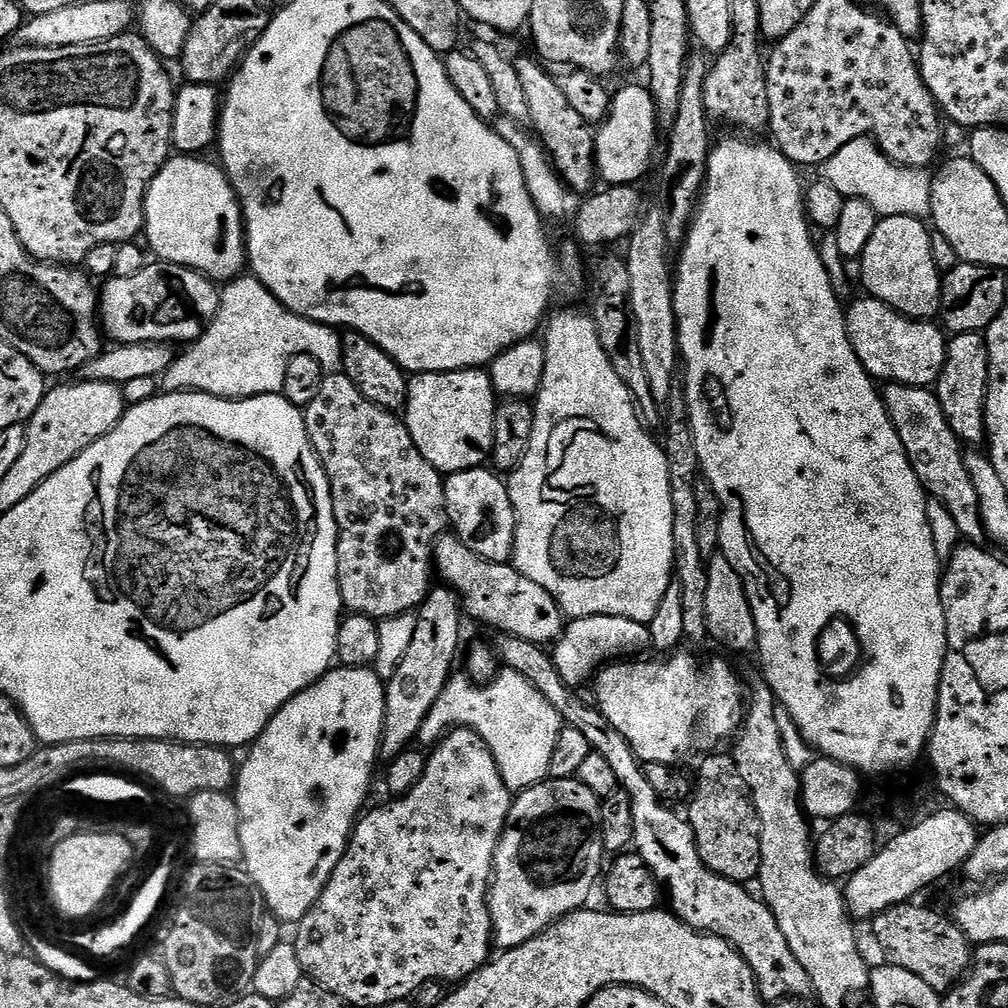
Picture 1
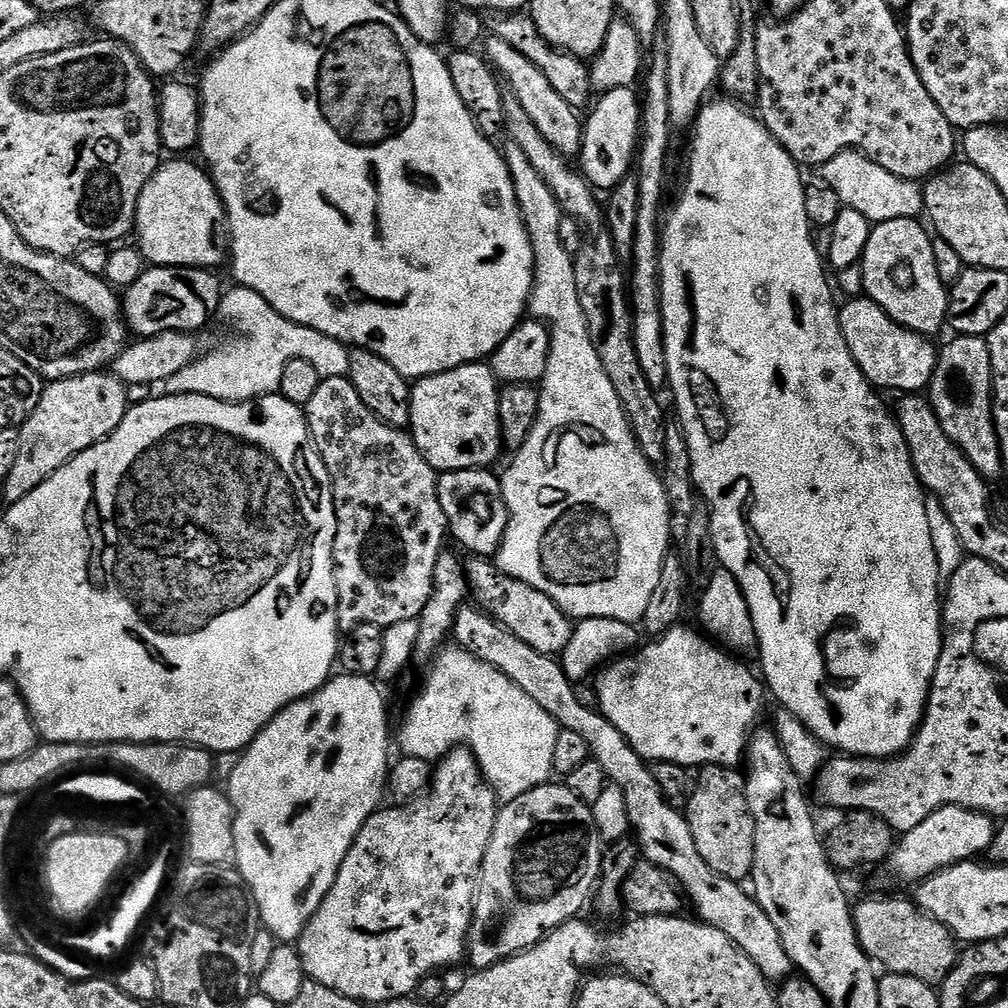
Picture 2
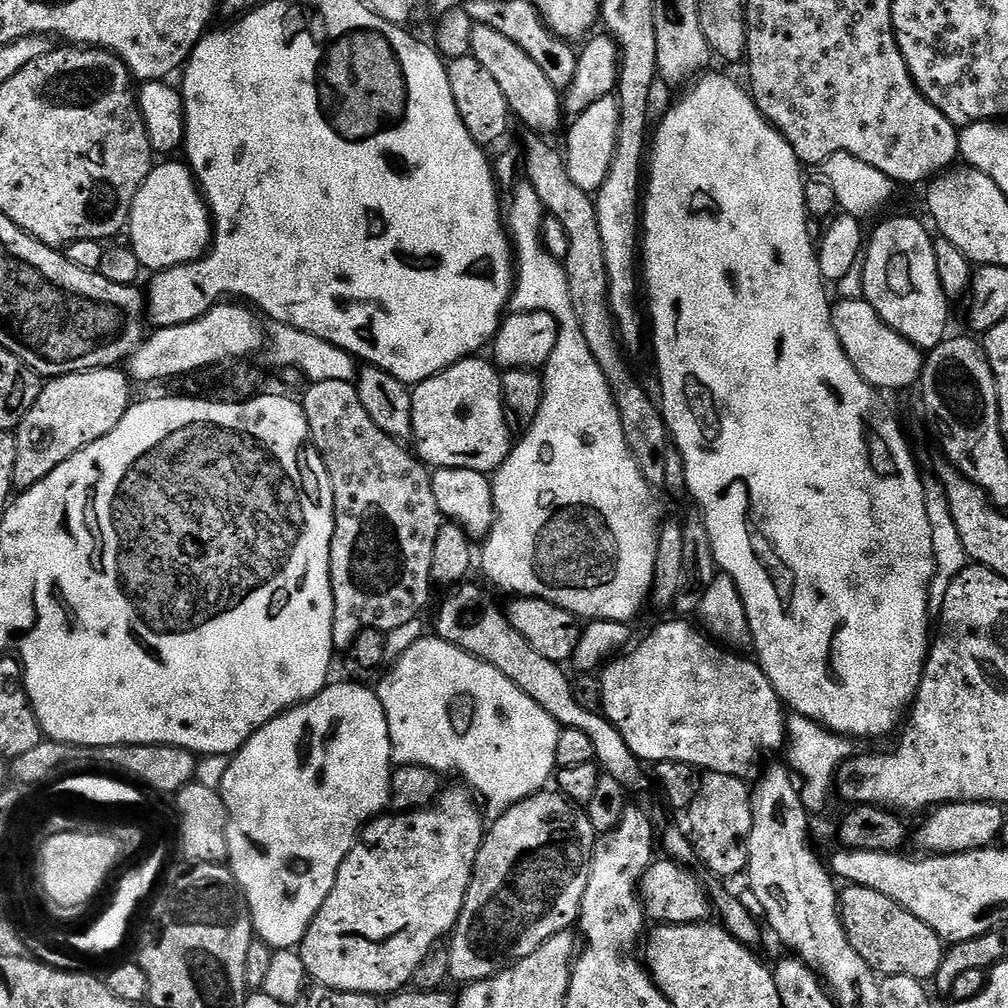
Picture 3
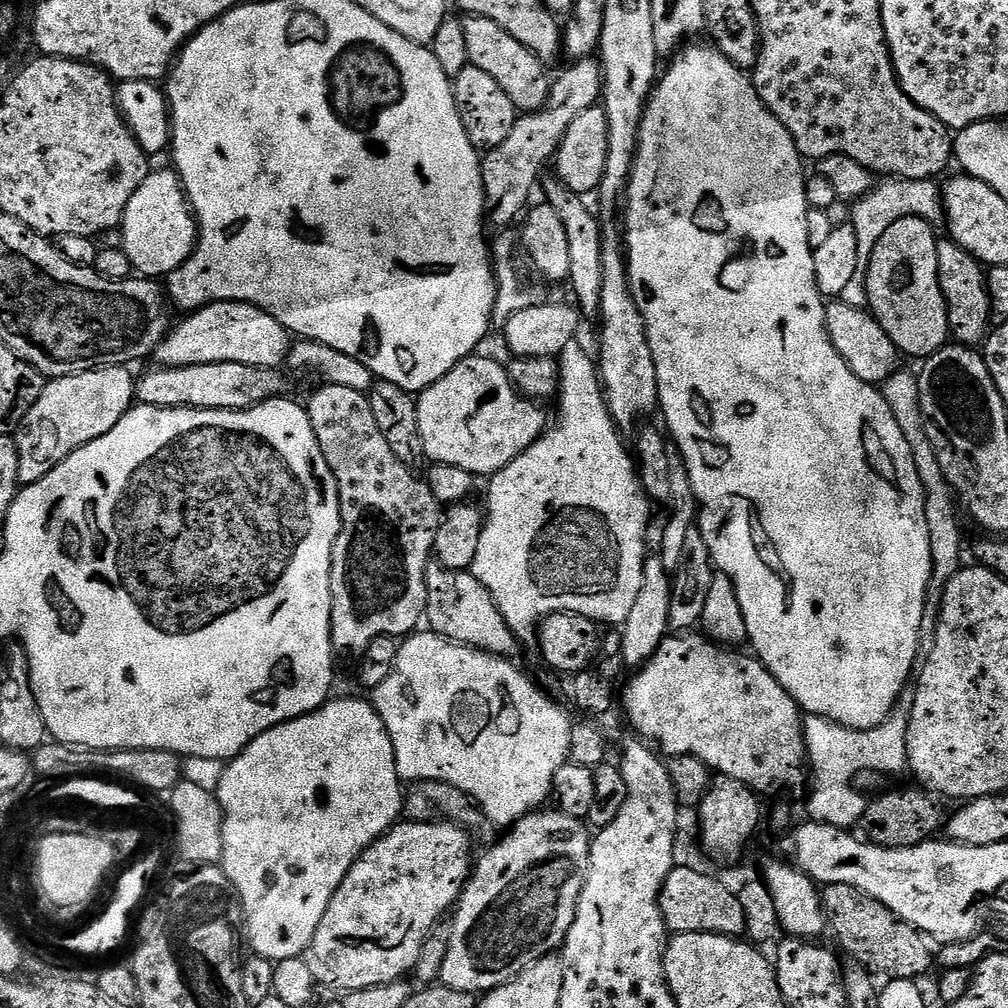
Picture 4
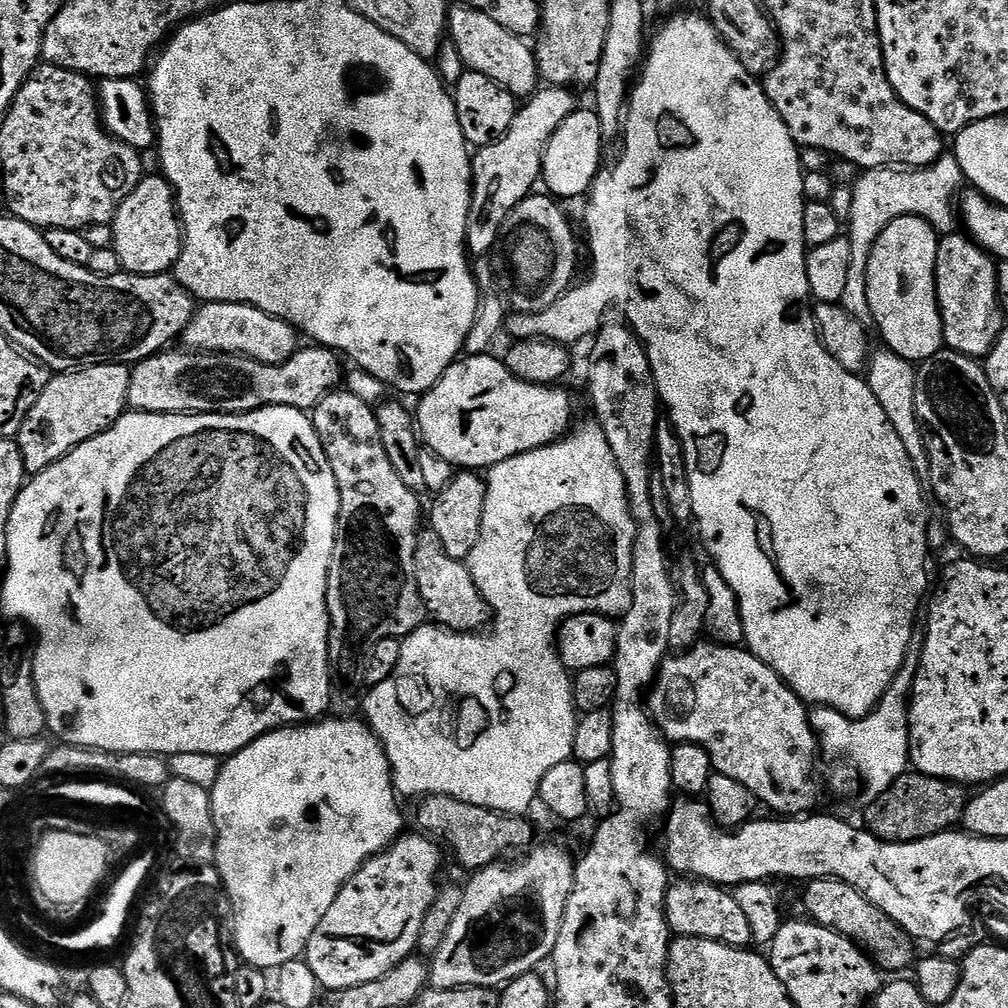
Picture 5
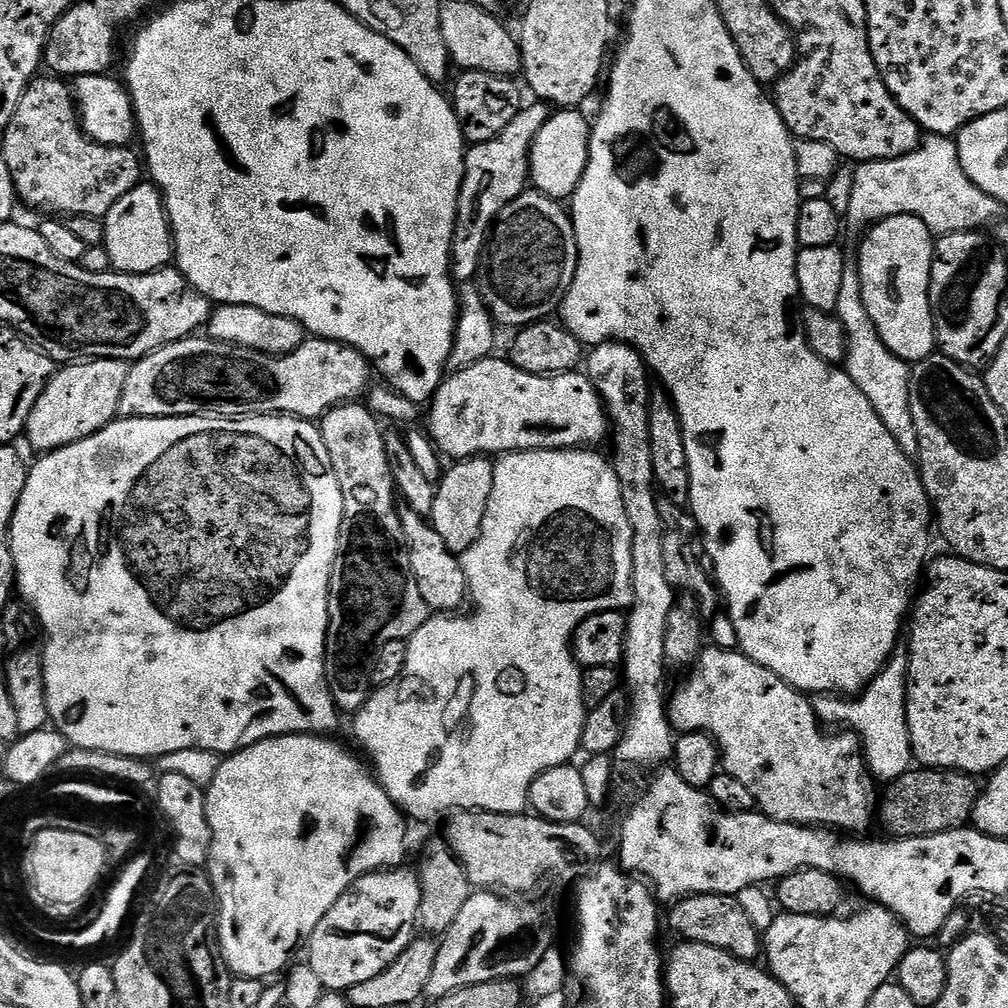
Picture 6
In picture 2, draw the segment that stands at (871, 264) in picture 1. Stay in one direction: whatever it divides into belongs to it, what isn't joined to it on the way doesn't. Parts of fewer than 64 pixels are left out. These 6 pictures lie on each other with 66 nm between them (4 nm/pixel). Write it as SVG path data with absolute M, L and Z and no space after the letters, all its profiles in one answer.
M898 218L873 227L862 261L864 292L896 324L936 338L948 323L948 288L938 278L938 266L934 266L933 237L920 222L916 218Z

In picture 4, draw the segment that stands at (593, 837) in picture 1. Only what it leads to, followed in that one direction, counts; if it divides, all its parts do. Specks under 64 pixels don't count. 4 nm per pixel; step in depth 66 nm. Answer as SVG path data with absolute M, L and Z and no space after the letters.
M533 810L517 820L481 860L479 857L475 861L468 883L450 916L452 929L446 933L446 958L440 967L439 983L443 987L483 994L514 979L523 968L563 945L564 934L576 917L576 899L584 885L590 832L585 821L575 820L570 814L559 810L544 811Z

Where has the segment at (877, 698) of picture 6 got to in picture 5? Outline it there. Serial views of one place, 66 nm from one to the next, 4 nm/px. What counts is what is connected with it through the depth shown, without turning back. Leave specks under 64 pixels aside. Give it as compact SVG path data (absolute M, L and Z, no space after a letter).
M905 662L893 678L880 704L870 714L851 720L833 708L808 708L808 721L816 736L819 751L832 763L832 788L844 796L860 792L864 802L877 800L898 777L909 771L908 705L912 695L912 680L916 669Z

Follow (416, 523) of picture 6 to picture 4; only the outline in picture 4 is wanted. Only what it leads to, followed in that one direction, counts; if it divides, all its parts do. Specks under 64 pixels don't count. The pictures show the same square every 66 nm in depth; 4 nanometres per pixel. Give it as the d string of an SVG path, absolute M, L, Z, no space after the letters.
M435 562L429 563L426 580L426 624L445 640L465 648L477 648L491 656L511 658L519 650L521 641L512 632L506 618L498 610L490 590L478 582L472 571L450 570Z

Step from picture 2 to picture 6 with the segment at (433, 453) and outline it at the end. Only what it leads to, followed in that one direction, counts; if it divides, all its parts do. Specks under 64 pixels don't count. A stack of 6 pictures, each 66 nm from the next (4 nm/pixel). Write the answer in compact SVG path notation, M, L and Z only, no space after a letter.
M507 358L494 359L453 371L432 397L427 431L445 457L496 458L510 452L600 446L596 444L603 440L605 443L610 432L608 414L587 375L575 371L535 376L518 370Z

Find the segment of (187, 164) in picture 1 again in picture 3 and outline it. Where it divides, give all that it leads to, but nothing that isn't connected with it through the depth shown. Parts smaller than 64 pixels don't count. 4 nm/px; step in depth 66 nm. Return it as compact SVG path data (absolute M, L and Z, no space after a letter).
M157 163L134 198L126 229L127 239L134 254L138 254L141 269L148 271L149 268L149 273L155 274L200 259L212 243L213 231L204 193L187 163Z

